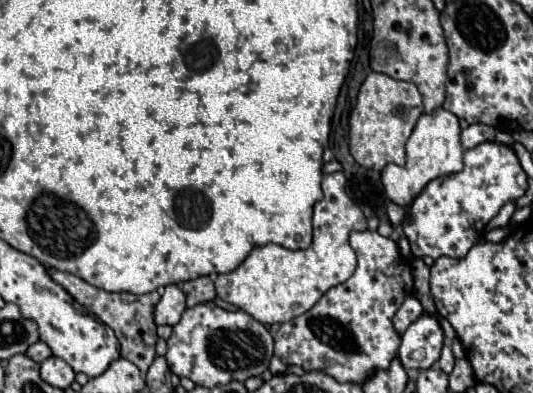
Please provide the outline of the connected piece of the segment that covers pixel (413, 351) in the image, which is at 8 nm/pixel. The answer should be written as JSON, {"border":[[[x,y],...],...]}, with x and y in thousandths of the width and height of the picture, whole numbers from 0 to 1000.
{"border":[[[794,799],[760,840],[760,855],[752,855],[749,921],[760,941],[801,941],[824,916],[827,880],[831,845],[824,814],[809,799]]]}

